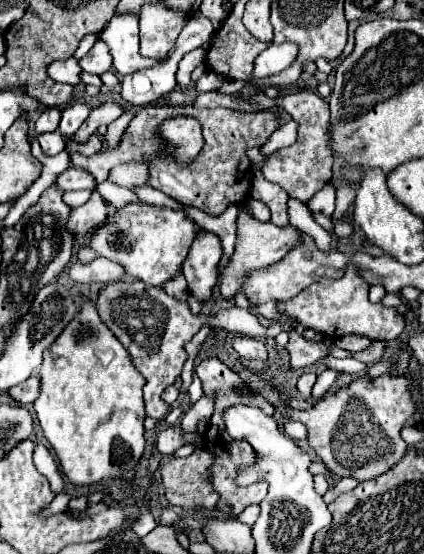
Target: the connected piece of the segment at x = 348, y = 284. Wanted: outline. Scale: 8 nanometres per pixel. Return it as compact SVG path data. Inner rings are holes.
M350 265L342 279L324 279L302 293L298 293L290 301L278 303L282 315L298 321L300 325L324 333L326 337L340 339L344 335L364 335L372 341L390 341L396 339L404 329L404 317L396 309L388 309L380 303L368 301L368 285L356 273L356 267Z

